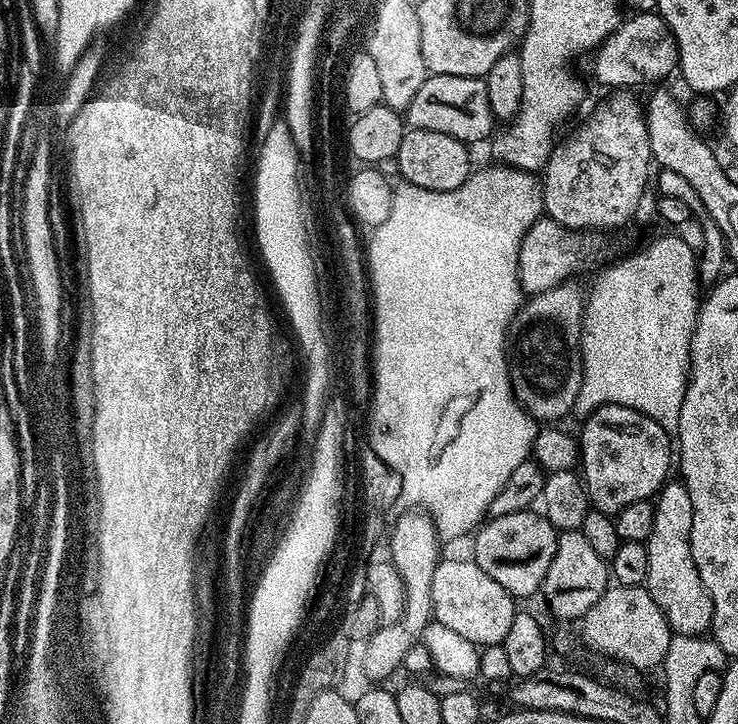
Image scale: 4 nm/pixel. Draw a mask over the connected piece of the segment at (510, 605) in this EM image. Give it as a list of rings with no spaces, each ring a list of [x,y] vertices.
[[[472,558],[468,560],[441,559],[440,565],[434,570],[434,583],[430,586],[430,594],[435,623],[455,630],[458,634],[462,634],[462,638],[470,638],[470,642],[478,646],[503,644],[506,633],[510,631],[510,622],[514,622],[518,611],[517,601],[513,596],[502,586],[498,586],[498,582],[494,582],[494,578],[490,578],[490,574],[486,574],[486,570],[482,570],[482,566],[478,566]]]

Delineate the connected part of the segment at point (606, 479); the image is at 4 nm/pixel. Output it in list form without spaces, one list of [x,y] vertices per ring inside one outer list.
[[[603,404],[583,417],[584,425],[578,431],[580,445],[579,471],[582,473],[584,489],[588,492],[589,505],[597,512],[615,517],[622,506],[630,506],[630,502],[652,500],[656,493],[664,487],[669,479],[668,471],[674,468],[674,440],[654,418],[634,410],[630,406]]]

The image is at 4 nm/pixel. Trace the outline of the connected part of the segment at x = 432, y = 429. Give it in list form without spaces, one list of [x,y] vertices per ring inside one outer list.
[[[492,166],[473,171],[471,176],[458,186],[458,190],[435,192],[422,190],[413,184],[397,183],[392,189],[392,205],[386,222],[371,229],[372,241],[366,244],[366,271],[370,277],[370,296],[374,301],[374,330],[380,335],[379,391],[377,392],[375,437],[370,447],[383,461],[389,460],[403,475],[403,496],[407,500],[415,500],[427,505],[429,514],[436,524],[436,530],[445,541],[456,540],[468,531],[481,527],[488,516],[490,502],[494,502],[494,494],[506,486],[510,474],[514,474],[517,466],[532,454],[532,443],[538,431],[537,421],[533,420],[521,408],[512,395],[512,377],[508,375],[508,328],[512,324],[516,311],[522,303],[520,280],[516,276],[518,250],[526,230],[534,226],[544,212],[544,185],[533,173],[523,172],[507,166]]]

